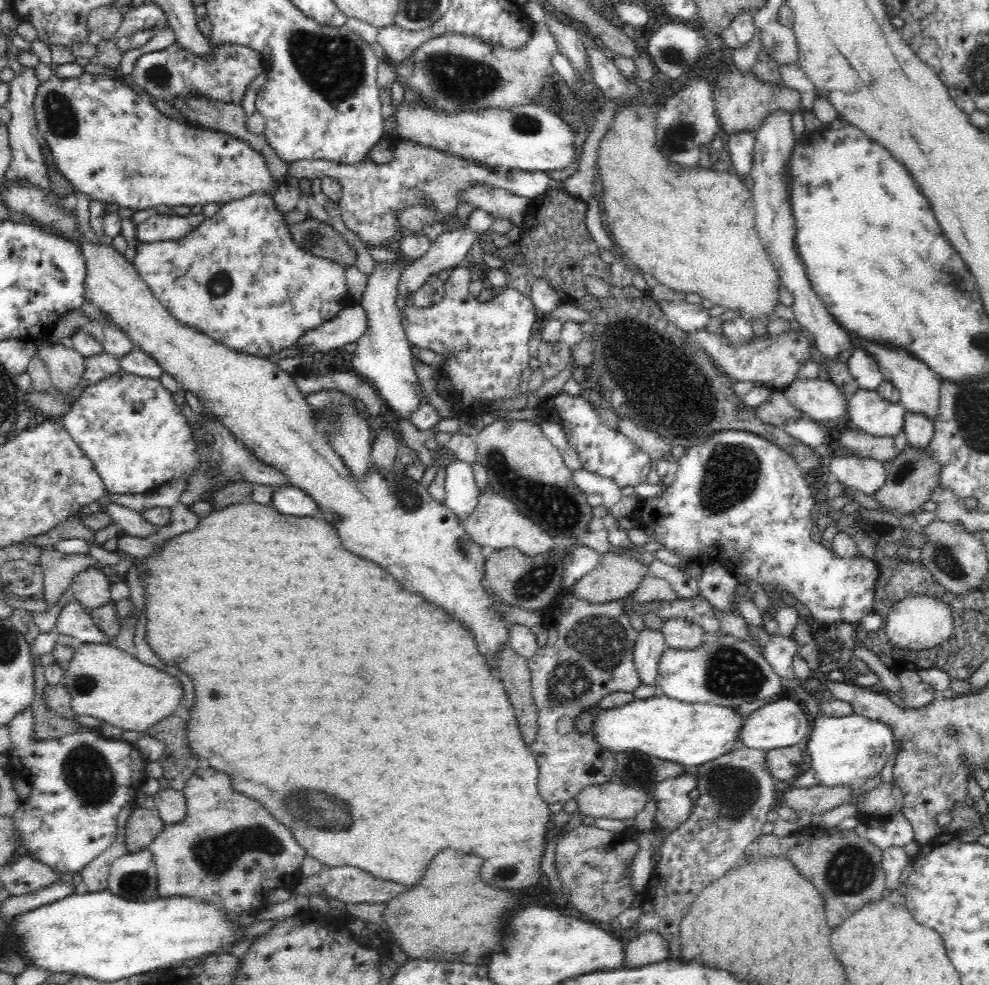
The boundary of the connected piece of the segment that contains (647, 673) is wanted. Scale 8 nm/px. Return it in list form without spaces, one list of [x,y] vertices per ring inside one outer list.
[[[645,628],[638,633],[633,650],[633,661],[641,684],[655,688],[653,694],[655,697],[663,695],[656,680],[658,680],[658,666],[660,666],[658,662],[666,650],[667,644],[661,631]]]

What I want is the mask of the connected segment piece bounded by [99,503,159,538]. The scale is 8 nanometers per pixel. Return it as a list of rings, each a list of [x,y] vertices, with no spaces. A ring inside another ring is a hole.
[[[104,503],[99,510],[102,511],[109,520],[112,520],[113,524],[116,524],[121,529],[122,534],[148,538],[150,535],[156,534],[159,531],[159,528],[148,525],[146,520],[141,517],[141,513],[137,513],[122,505]]]

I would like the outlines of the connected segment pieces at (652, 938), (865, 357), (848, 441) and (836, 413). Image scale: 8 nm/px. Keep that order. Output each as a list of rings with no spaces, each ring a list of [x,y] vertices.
[[[646,932],[624,946],[624,962],[626,969],[657,964],[668,958],[668,945],[657,932]]]
[[[856,346],[847,360],[850,376],[856,380],[860,390],[876,391],[884,375],[876,359],[862,346]]]
[[[860,429],[842,432],[837,439],[838,446],[844,448],[847,454],[858,458],[874,460],[885,464],[896,456],[893,438],[876,438]]]
[[[809,379],[794,380],[787,388],[788,401],[798,410],[801,410],[805,418],[810,418],[823,425],[826,420],[840,420],[848,414],[848,402],[844,393],[838,389],[832,380]]]

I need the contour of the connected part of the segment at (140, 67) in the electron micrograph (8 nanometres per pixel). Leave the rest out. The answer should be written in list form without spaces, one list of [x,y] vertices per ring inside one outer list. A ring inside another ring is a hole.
[[[174,42],[159,52],[142,54],[132,68],[131,78],[142,86],[149,96],[165,98],[169,102],[174,97],[196,90],[226,104],[241,104],[248,85],[264,72],[260,54],[249,47],[236,44],[216,45],[210,54],[201,56]]]

